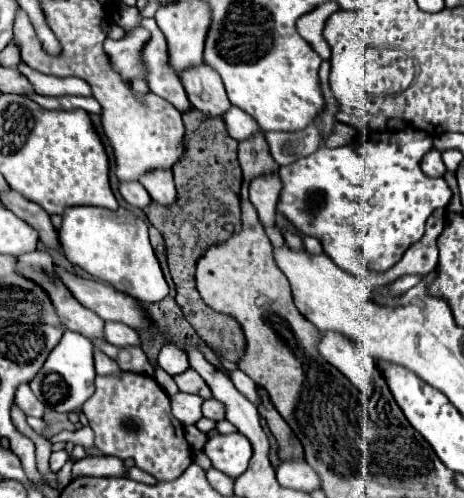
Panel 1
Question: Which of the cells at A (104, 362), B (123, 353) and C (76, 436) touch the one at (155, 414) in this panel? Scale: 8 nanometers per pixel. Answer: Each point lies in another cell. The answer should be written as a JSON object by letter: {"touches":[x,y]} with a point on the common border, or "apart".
{"A":{"touches":[108,374]},"B":{"touches":[138,373]},"C":{"touches":[93,435]}}

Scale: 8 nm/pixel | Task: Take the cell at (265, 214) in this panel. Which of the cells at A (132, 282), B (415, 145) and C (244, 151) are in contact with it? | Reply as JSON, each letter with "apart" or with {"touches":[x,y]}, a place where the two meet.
{"A":"apart","B":{"touches":[281,189]},"C":{"touches":[263,174]}}

